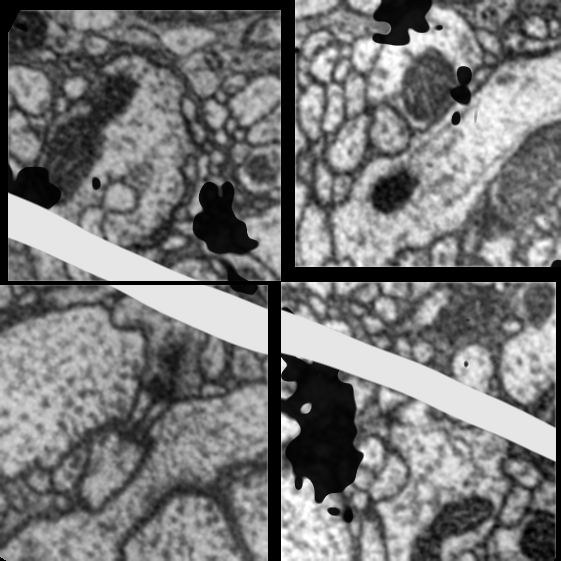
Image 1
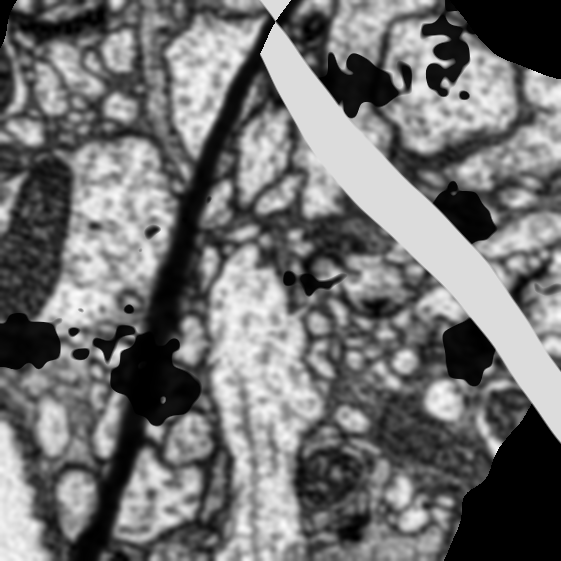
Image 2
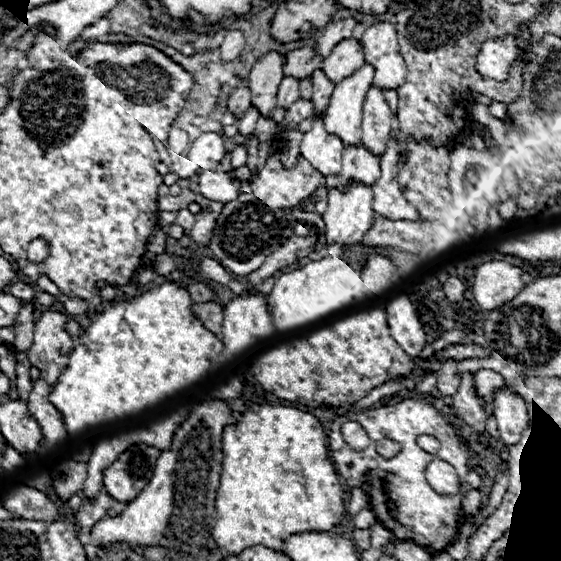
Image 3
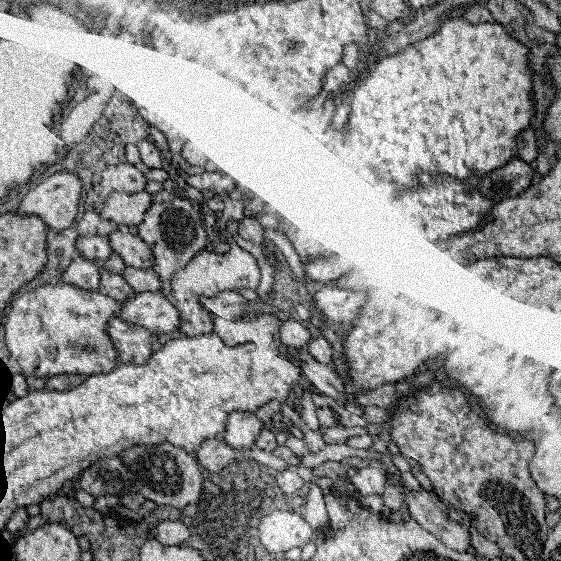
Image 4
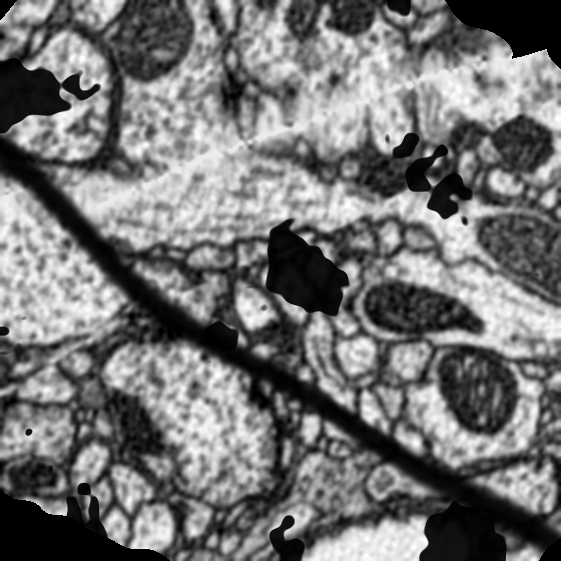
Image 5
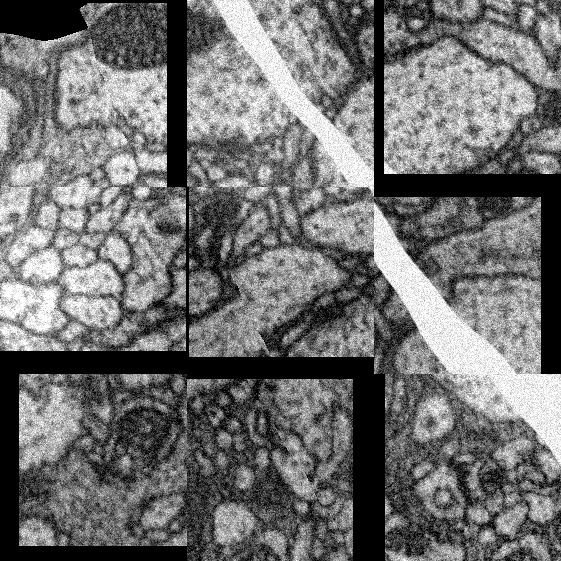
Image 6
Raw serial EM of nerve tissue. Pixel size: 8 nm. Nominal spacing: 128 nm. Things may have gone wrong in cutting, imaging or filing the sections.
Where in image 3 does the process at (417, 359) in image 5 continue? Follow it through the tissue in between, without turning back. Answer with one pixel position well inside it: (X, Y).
(378, 118)

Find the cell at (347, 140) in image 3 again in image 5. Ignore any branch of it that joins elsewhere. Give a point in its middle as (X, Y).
(358, 355)

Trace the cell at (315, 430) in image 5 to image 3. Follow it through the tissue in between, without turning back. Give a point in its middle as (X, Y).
(207, 152)

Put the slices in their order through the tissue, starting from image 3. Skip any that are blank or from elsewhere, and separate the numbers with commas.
3, 6, 2, 4, 1, 5

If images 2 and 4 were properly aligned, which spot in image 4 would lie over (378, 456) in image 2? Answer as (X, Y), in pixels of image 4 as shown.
(188, 502)

